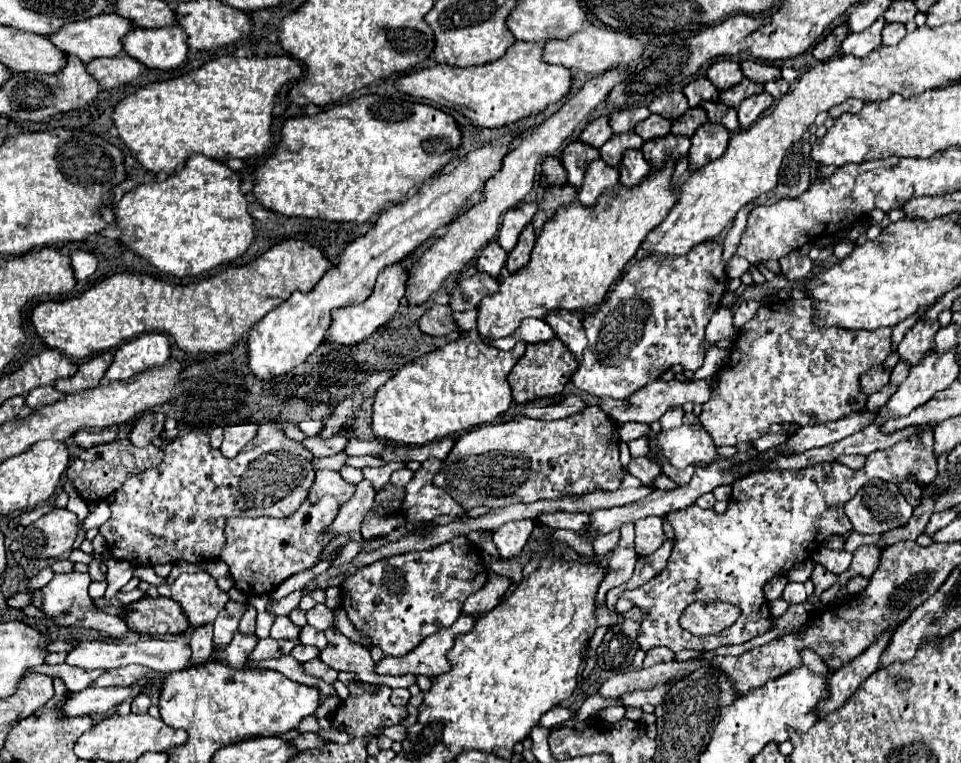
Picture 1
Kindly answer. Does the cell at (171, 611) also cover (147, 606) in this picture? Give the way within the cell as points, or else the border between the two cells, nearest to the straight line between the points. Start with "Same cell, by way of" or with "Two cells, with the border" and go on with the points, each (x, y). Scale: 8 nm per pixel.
Same cell, by way of (153, 606)

